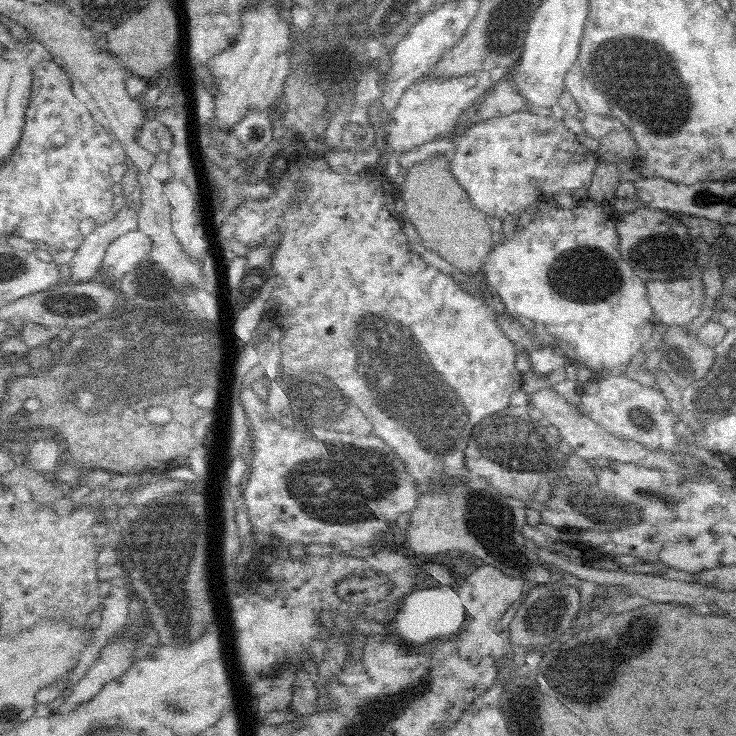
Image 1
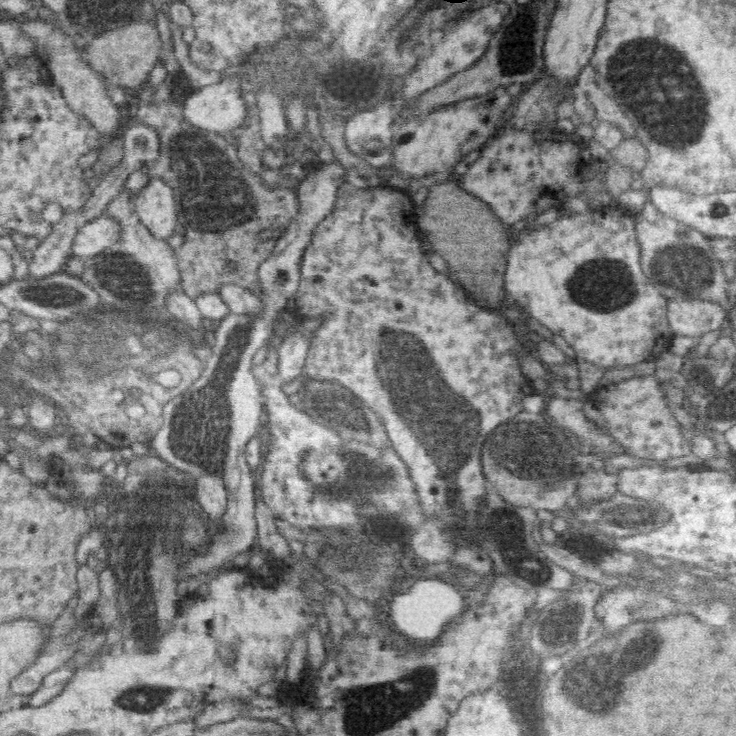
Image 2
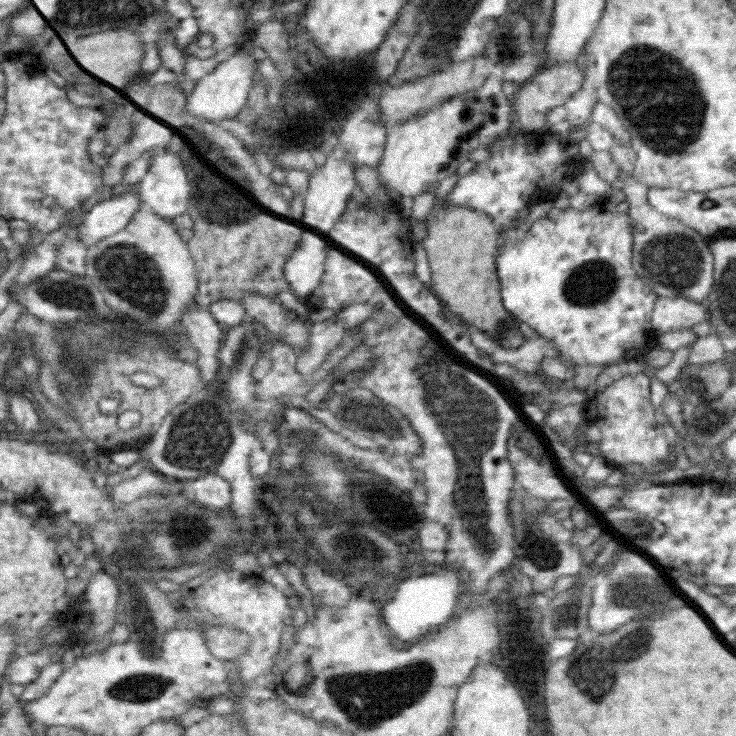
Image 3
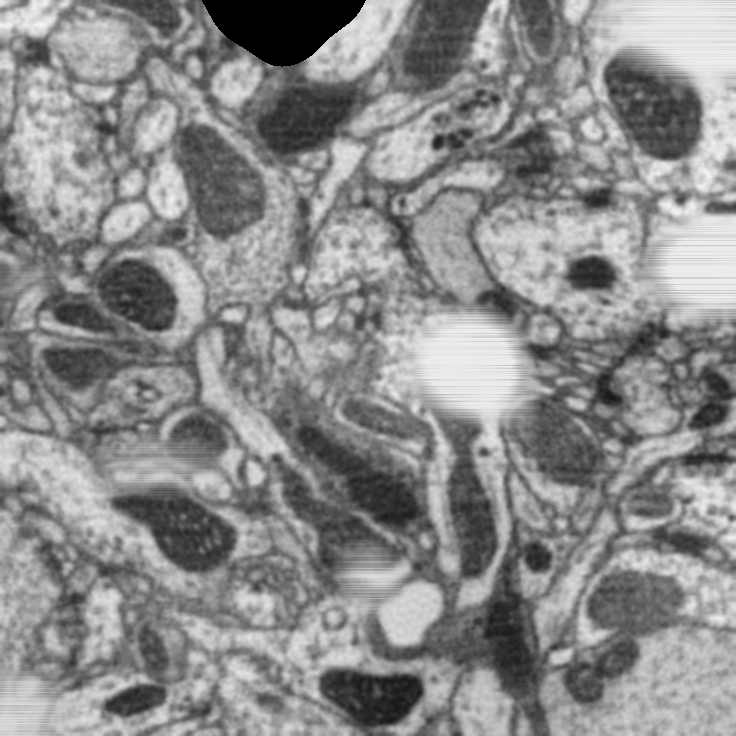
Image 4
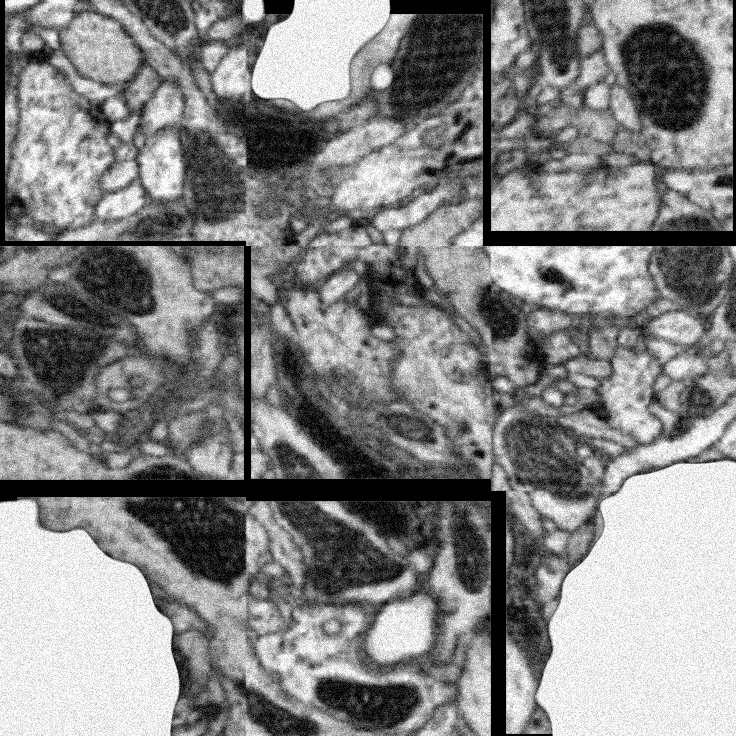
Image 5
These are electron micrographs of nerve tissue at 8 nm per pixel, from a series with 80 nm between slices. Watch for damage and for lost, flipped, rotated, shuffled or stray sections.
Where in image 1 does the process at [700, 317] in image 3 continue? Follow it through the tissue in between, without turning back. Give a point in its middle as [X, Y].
[677, 302]

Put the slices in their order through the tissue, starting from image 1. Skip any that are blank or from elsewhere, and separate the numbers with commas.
1, 2, 3, 4, 5

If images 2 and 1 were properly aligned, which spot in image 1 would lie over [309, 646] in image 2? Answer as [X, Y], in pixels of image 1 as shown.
[297, 653]

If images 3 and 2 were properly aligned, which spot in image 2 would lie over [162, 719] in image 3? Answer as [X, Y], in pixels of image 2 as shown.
[163, 728]

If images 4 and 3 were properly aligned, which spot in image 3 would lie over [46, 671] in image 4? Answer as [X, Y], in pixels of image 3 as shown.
[43, 654]

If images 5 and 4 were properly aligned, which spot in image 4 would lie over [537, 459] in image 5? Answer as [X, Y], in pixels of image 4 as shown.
[552, 445]

